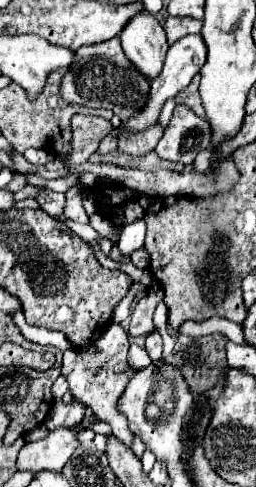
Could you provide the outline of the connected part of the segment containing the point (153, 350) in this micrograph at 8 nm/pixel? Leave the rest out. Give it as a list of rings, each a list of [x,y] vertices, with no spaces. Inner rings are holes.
[[[153,332],[147,336],[147,342],[145,342],[145,350],[149,354],[151,360],[157,360],[161,358],[161,350],[163,350],[163,342],[161,342],[161,334],[159,332]]]

